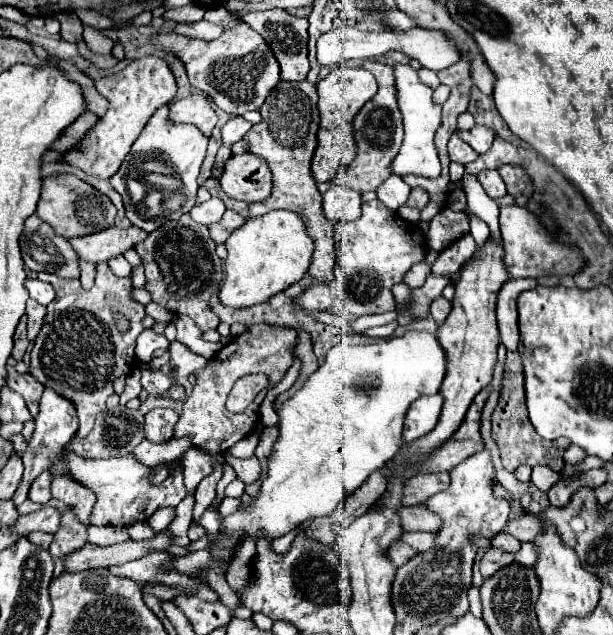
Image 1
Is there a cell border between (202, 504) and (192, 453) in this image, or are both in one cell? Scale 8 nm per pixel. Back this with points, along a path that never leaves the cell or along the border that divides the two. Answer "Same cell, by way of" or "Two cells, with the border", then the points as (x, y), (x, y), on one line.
Two cells, with the border (195, 491), (197, 485), (206, 476), (208, 476), (208, 474), (211, 474), (211, 471), (214, 470), (214, 466), (216, 466), (216, 464), (224, 463)

